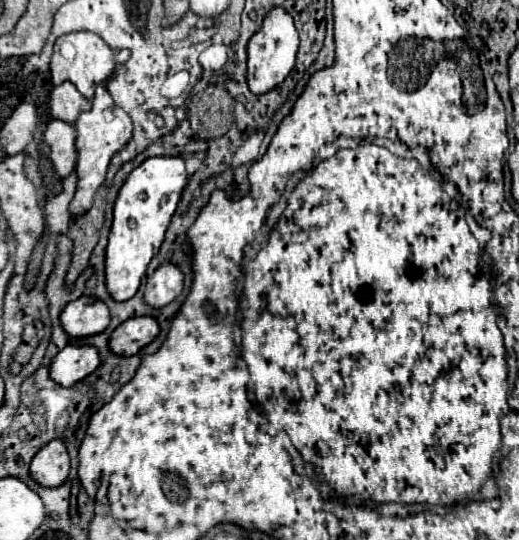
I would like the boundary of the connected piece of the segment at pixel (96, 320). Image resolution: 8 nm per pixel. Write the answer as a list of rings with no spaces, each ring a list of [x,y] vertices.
[[[81,297],[61,311],[61,325],[69,337],[91,337],[107,329],[111,313],[107,305],[93,297]]]

